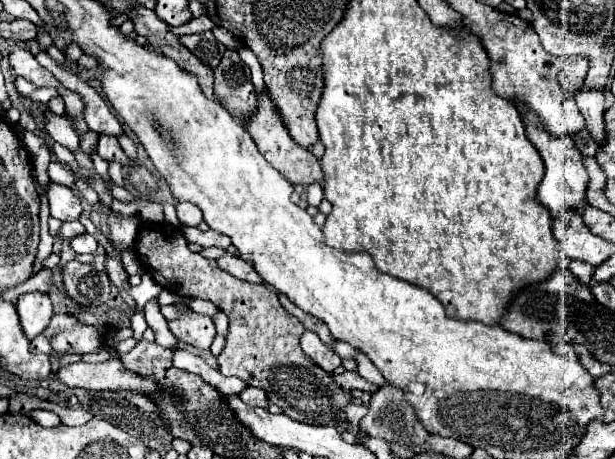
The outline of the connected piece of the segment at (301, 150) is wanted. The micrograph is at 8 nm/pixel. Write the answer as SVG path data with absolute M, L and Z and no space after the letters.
M265 91L263 95L257 97L257 101L259 101L259 107L257 107L253 119L249 119L249 121L245 123L245 127L247 127L249 135L253 137L253 141L257 143L259 151L263 153L263 157L265 157L287 181L291 181L291 183L309 185L309 183L321 181L321 179L323 179L323 171L321 171L319 159L317 159L309 149L297 145L297 143L291 139L291 135L289 135L289 131L285 129L285 125L283 125L279 113L277 113L277 109L275 109L275 105L273 105L271 99L269 99L269 93Z

